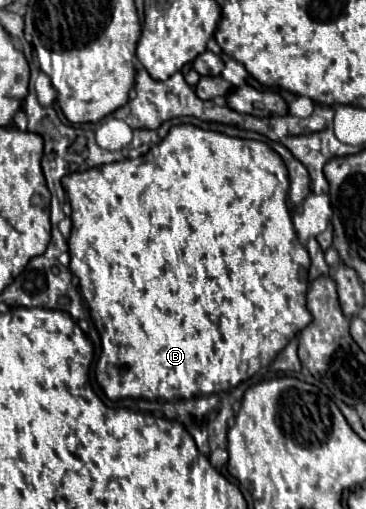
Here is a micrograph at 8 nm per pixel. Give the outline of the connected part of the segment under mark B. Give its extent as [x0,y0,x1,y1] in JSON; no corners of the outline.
[63,125,311,399]

